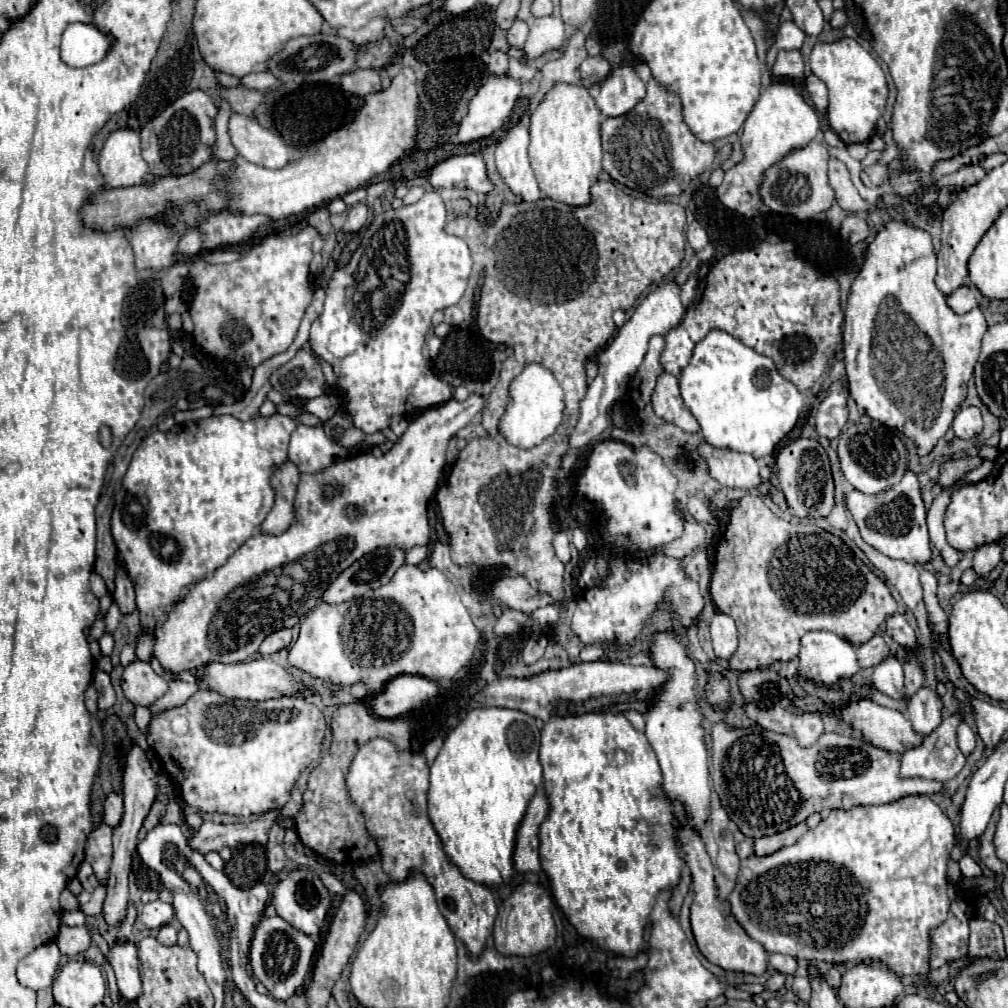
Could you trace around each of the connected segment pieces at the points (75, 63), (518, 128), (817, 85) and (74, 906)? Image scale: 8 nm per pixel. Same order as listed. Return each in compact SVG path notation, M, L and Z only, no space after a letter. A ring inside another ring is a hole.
M70 24L62 34L60 58L72 68L84 68L106 58L114 38L94 24Z
M520 122L504 134L496 146L496 168L504 184L524 202L536 202L540 188L528 160L528 128Z
M810 74L806 78L806 90L808 90L810 100L816 106L818 114L826 114L826 108L828 108L828 88L826 88L826 84L820 78L816 78L814 74Z
M65 888L60 895L60 906L62 906L64 910L80 910L80 904L78 904L76 896L74 896L68 888Z

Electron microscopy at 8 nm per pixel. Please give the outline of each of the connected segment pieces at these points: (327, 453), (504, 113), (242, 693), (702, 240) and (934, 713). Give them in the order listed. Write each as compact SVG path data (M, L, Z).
M298 424L290 436L288 458L298 464L300 472L320 472L344 456L344 450L326 438L320 426Z
M508 74L488 78L486 84L478 90L478 94L470 100L468 114L466 114L464 120L460 122L460 128L458 128L458 132L456 132L456 140L458 140L460 144L470 144L470 142L488 138L488 136L492 136L496 130L500 130L500 128L508 122L508 118L510 118L510 114L512 114L512 110L514 110L514 104L516 104L516 100L518 100L518 96L520 96L520 88L522 88L522 84L516 82L516 80L512 80Z
M258 658L258 660L246 660L246 662L236 662L236 664L222 664L222 662L210 662L202 668L196 670L198 676L198 684L210 688L212 692L218 692L226 698L236 698L236 700L268 700L268 698L276 698L276 696L292 696L296 688L300 688L300 684L292 678L292 674L282 668L280 664L266 660L266 658Z
M696 220L688 224L688 228L686 228L686 238L688 238L688 242L690 242L690 246L692 246L694 250L702 250L702 248L708 244L708 234L706 234L706 230L704 230Z
M920 688L910 698L908 720L912 722L912 728L914 728L916 734L928 736L942 722L942 702L940 702L940 698L932 690Z

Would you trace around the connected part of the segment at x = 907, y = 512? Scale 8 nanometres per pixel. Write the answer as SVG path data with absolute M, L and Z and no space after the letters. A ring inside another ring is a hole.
M906 470L904 478L896 486L890 486L888 490L882 490L878 494L862 494L854 490L848 498L848 508L854 512L856 522L862 528L866 524L864 540L878 552L890 558L904 558L912 564L924 564L930 560L926 510L920 498L918 476L912 470Z

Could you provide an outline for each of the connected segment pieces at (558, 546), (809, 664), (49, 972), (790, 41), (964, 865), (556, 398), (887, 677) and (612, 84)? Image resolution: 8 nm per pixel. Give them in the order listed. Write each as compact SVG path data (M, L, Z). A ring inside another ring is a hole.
M556 532L552 546L554 546L554 552L556 552L558 560L562 560L562 562L568 562L570 560L570 540L566 532Z
M806 632L798 658L800 674L818 684L836 684L860 670L856 648L832 632Z
M48 942L38 946L26 958L22 958L16 974L18 974L20 984L32 990L40 990L40 988L52 986L58 964L60 964L60 950L56 943Z
M784 22L776 32L774 50L800 50L804 44L804 38L806 34L794 22Z
M968 854L962 856L962 858L958 860L958 864L960 864L960 872L962 872L966 878L974 878L974 876L980 876L980 874L982 874L980 864L978 864L974 858L970 858Z
M528 364L510 386L510 402L506 414L502 416L500 430L510 444L516 444L520 448L532 448L546 440L548 436L552 436L552 432L556 432L556 428L562 422L562 410L564 392L556 378L552 376L552 372L540 364Z
M888 656L888 660L882 660L882 664L878 664L878 666L874 668L872 684L874 684L880 692L888 694L888 696L894 698L894 700L906 698L902 664L900 664L894 656Z
M620 66L610 72L610 76L600 84L600 94L596 96L596 106L604 116L628 114L646 96L644 82L636 76L634 68Z

